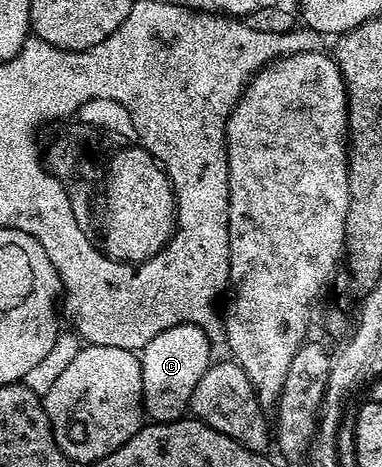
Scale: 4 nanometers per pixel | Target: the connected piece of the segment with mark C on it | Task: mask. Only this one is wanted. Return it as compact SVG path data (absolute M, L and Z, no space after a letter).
M176 324L167 331L160 331L156 339L148 339L146 346L140 350L142 363L142 407L145 416L151 422L163 425L183 420L187 416L192 391L196 391L196 383L200 383L200 375L211 365L210 348L212 342L209 335L195 324Z

